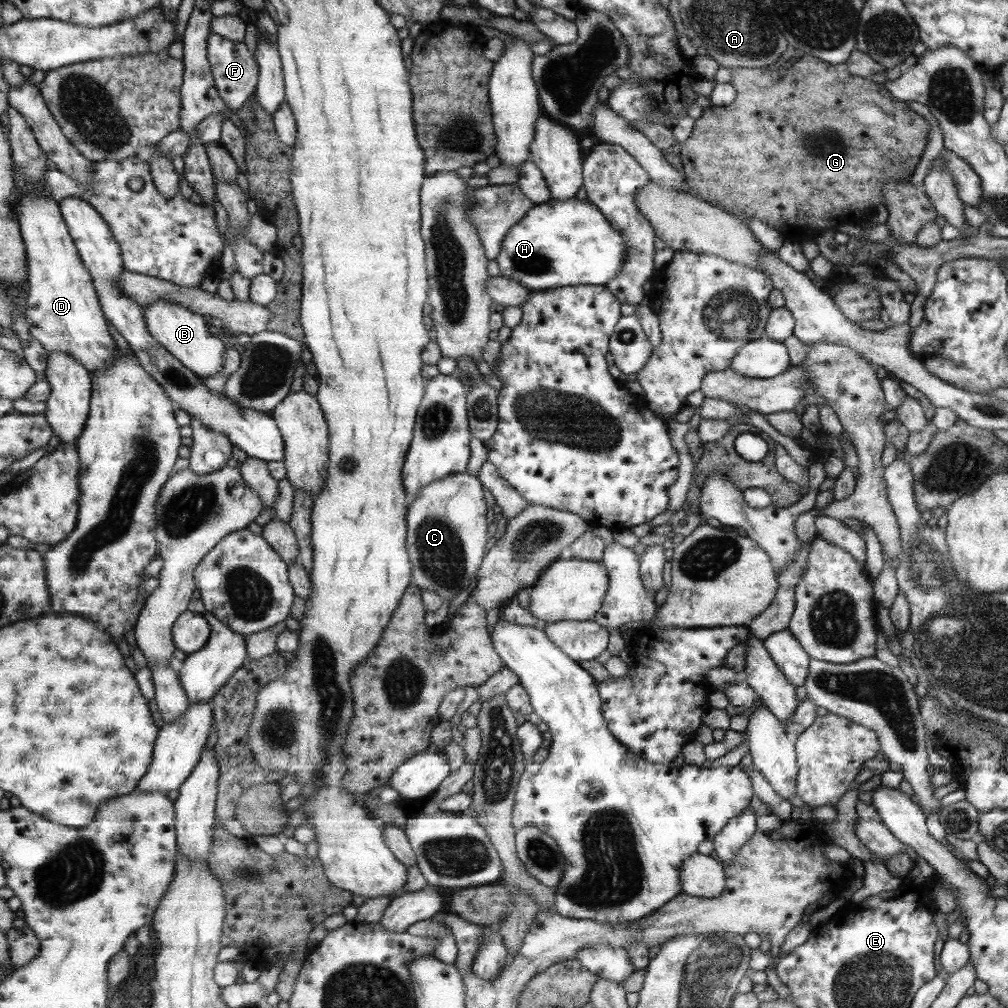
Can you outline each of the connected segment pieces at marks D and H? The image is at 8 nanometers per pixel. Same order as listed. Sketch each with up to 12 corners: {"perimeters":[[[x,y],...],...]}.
{"perimeters":[[[23,112],[10,137],[31,267],[27,318],[91,372],[119,359],[51,162]],[[578,196],[535,205],[503,240],[531,291],[606,286],[626,238]]]}

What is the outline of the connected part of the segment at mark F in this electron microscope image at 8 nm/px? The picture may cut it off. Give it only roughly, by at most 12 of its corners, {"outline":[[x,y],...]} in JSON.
{"outline":[[212,33],[207,60],[236,114],[259,82],[246,44]]}

